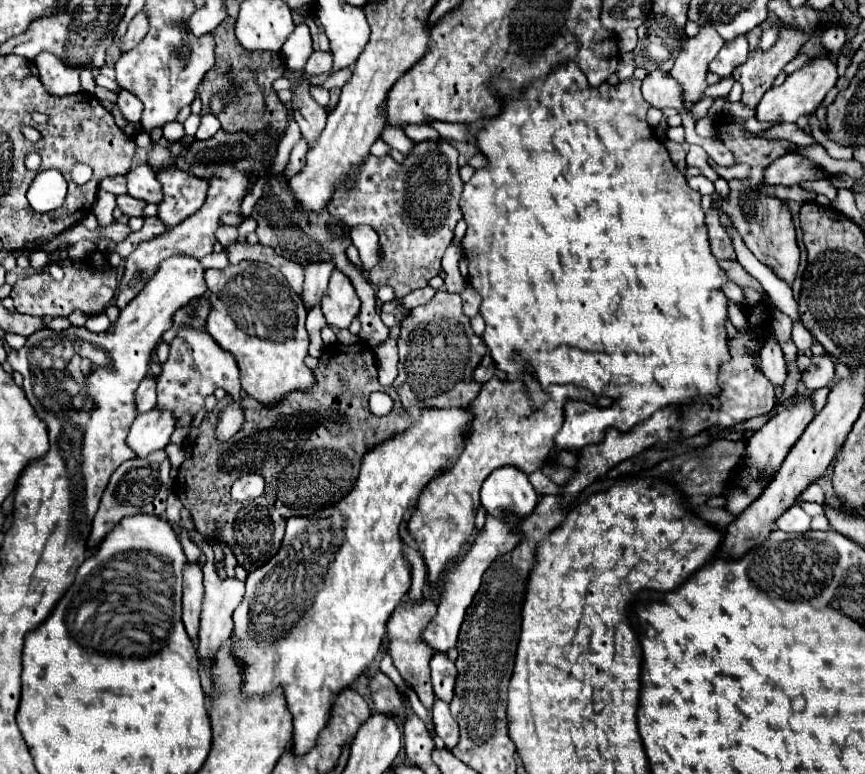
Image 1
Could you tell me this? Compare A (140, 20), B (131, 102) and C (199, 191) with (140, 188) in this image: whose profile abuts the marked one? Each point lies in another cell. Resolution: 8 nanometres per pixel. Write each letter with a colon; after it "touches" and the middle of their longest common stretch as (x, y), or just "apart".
A: apart
B: apart
C: touches (161, 187)

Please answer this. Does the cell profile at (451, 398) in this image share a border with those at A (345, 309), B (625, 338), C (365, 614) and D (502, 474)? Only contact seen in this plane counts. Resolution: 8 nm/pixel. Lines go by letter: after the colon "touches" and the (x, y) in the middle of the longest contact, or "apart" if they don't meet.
A: apart
B: touches (484, 344)
C: touches (439, 407)
D: apart

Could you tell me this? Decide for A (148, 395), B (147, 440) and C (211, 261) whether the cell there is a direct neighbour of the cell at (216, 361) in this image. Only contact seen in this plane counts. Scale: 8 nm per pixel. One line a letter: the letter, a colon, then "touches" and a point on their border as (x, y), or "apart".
A: touches (155, 391)
B: touches (167, 409)
C: apart

